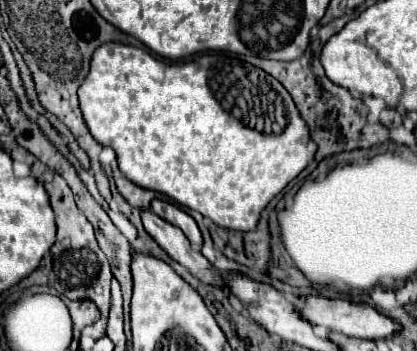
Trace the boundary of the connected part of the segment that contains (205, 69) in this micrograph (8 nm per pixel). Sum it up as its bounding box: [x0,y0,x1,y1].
[78,42,316,232]

